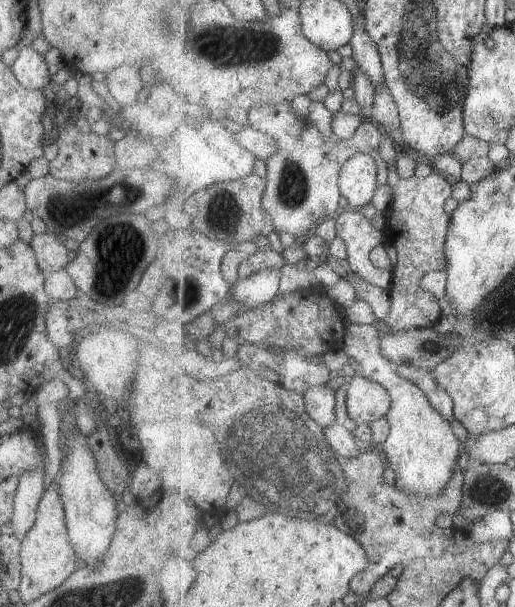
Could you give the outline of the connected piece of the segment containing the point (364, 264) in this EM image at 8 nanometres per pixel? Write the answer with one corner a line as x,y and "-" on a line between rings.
353,208
349,212
340,211
336,216
338,220
338,234
347,241
349,247
349,258
347,258
347,262
345,263
349,272
359,274
359,276
374,286
391,289
394,272
388,268
376,267
371,258
373,250
384,243
385,234
383,230
379,230
364,213
357,212

